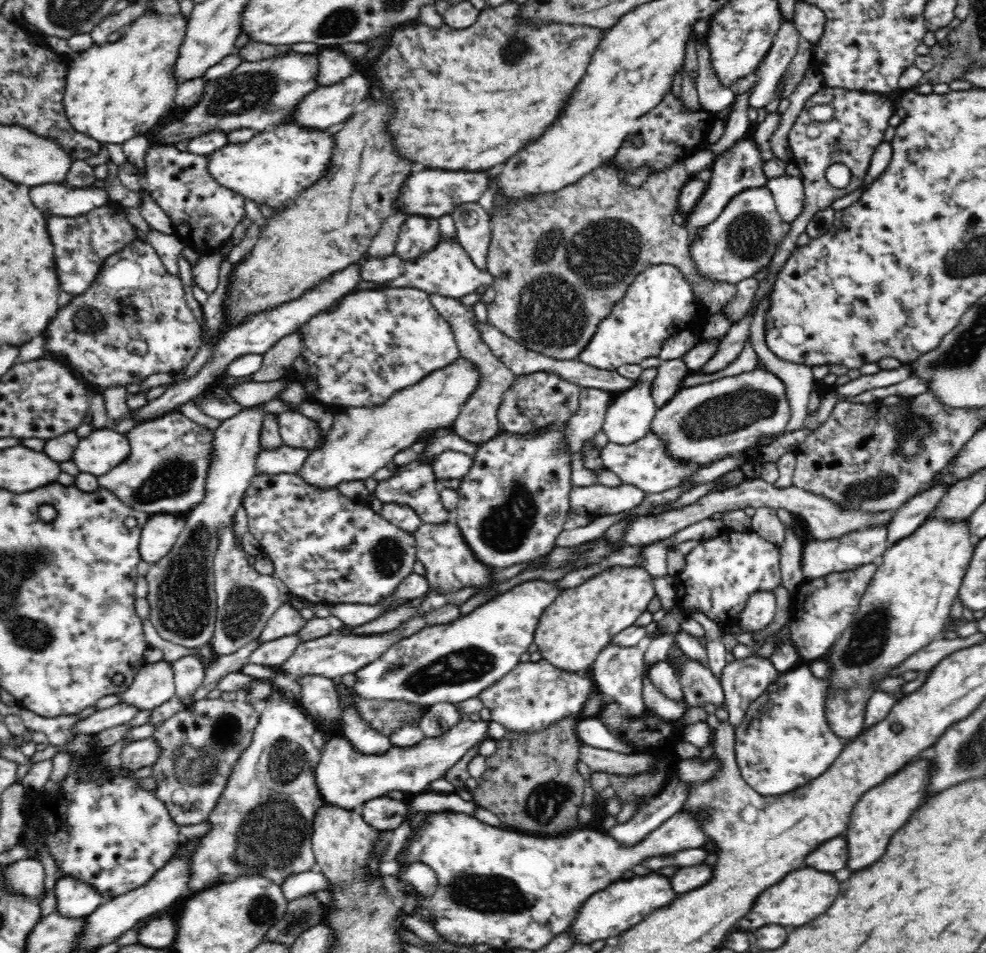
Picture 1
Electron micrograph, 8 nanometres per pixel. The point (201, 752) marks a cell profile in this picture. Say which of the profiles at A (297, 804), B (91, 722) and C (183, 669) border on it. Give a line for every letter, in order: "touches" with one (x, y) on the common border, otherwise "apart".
A: touches (232, 768)
B: apart
C: touches (191, 706)

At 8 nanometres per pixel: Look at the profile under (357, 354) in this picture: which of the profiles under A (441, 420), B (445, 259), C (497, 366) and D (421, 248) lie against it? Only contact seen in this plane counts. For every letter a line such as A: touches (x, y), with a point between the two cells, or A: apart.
A: touches (405, 388)
B: touches (408, 286)
C: touches (447, 322)
D: apart

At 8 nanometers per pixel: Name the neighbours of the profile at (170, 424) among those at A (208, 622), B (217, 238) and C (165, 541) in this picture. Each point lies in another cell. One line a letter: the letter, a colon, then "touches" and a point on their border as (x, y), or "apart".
A: touches (205, 476)
B: apart
C: touches (167, 512)

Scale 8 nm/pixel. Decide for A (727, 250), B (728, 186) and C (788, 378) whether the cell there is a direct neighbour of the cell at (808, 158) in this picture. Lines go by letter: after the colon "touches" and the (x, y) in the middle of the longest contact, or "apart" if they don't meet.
A: touches (775, 252)
B: apart
C: touches (755, 315)

